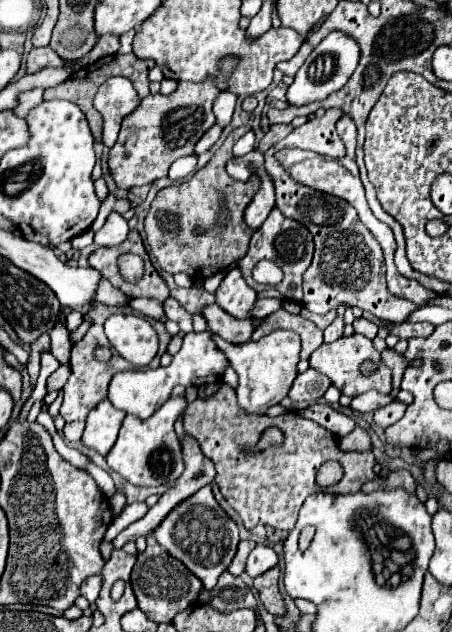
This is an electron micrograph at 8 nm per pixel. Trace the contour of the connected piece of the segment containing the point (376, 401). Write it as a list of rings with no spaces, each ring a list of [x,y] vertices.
[[[372,389],[372,391],[364,393],[364,395],[354,397],[352,403],[350,403],[350,409],[358,411],[358,413],[372,413],[372,411],[376,411],[376,409],[380,409],[380,407],[392,403],[392,401],[394,401],[392,395],[382,395],[382,393]]]

